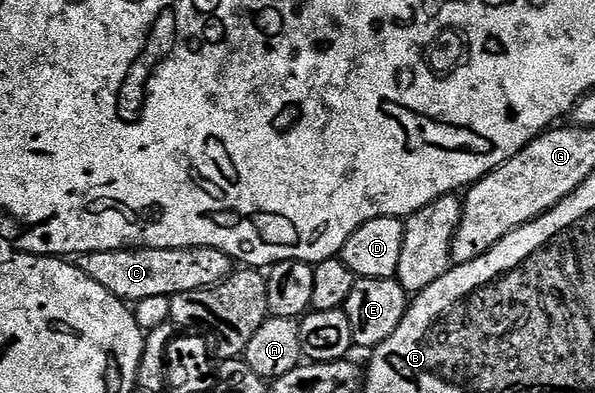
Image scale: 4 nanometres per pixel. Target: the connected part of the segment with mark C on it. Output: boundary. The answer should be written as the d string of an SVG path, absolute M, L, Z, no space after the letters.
M117 249L116 251L92 251L91 253L77 254L76 264L88 279L96 279L100 287L112 291L121 301L133 303L140 299L153 299L155 295L165 297L175 297L184 291L196 291L197 289L207 289L213 285L218 285L222 281L227 281L231 273L235 272L235 262L231 261L224 251L215 249Z

